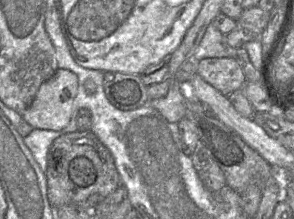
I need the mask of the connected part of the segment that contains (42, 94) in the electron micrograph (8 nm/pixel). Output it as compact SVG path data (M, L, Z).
M57 69L56 73L44 82L31 105L21 114L22 119L34 129L60 131L70 122L74 98L78 90L78 77L68 69Z

